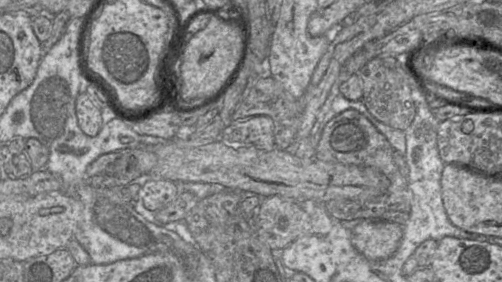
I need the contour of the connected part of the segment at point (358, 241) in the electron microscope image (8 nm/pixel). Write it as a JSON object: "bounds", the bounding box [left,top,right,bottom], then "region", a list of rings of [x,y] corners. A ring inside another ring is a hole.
{"bounds":[351,220,403,261],"region":[[[362,220],[351,230],[355,249],[370,261],[392,256],[403,237],[403,227],[385,220]]]}

